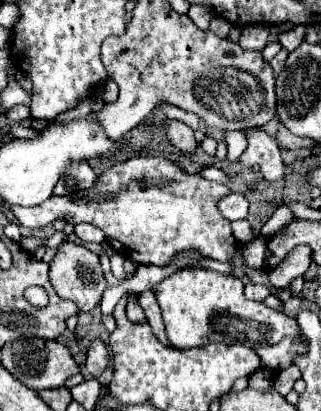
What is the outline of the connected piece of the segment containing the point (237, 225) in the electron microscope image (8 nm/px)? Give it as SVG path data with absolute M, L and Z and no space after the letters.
M248 220L232 222L232 232L238 238L238 242L246 242L248 240Z

